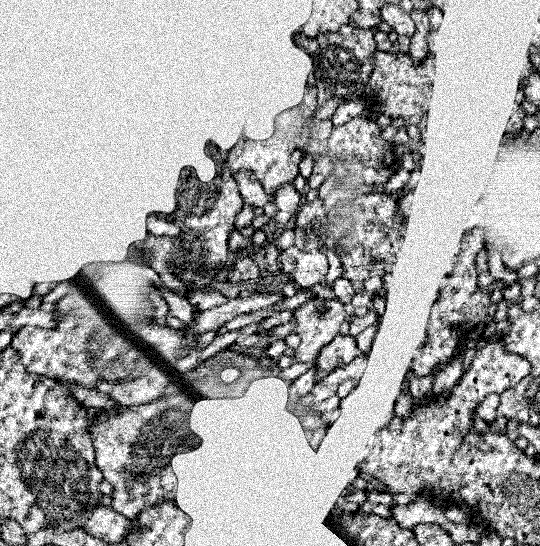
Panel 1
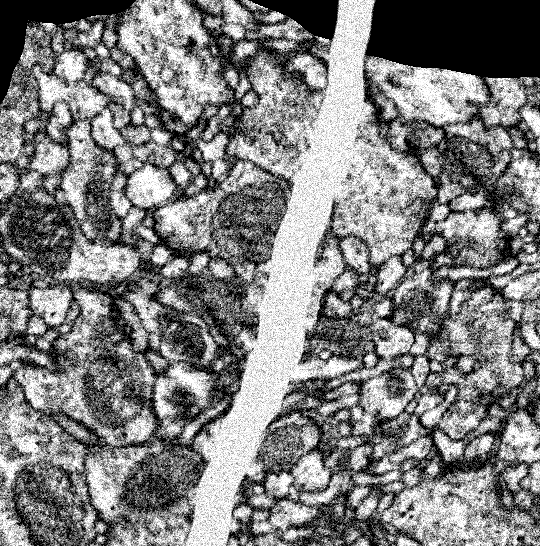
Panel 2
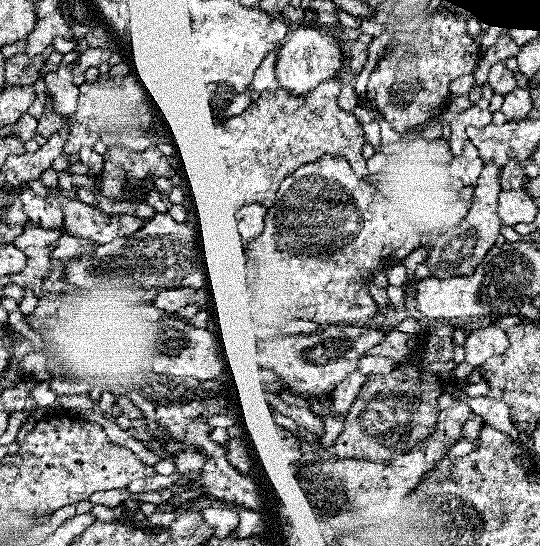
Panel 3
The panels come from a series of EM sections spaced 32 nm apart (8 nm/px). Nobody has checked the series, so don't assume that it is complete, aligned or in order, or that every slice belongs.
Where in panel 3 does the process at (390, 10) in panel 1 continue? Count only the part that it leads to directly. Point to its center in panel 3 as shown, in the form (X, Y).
(95, 58)

